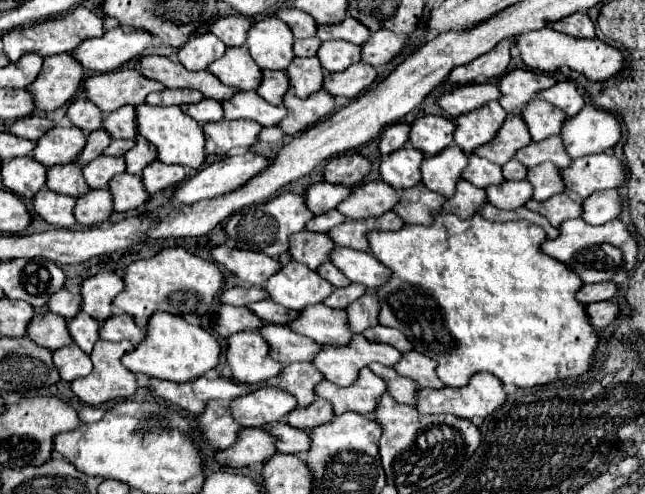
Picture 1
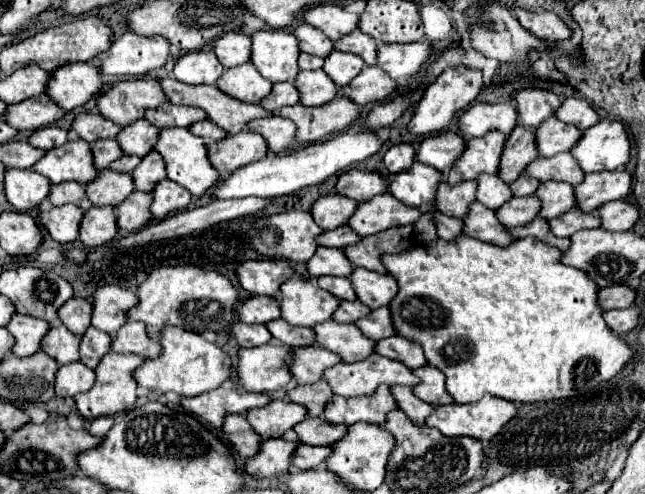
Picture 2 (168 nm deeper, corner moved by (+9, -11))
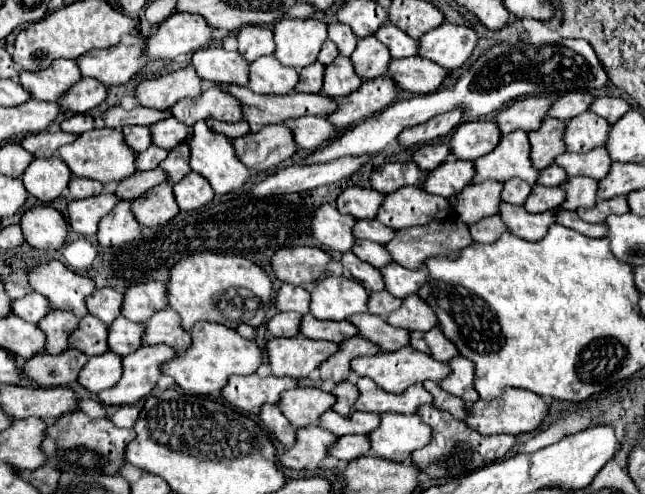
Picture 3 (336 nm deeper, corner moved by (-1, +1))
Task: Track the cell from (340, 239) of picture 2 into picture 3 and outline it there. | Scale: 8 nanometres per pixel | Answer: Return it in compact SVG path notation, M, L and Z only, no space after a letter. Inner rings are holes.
M358 220L356 228L354 228L354 236L366 238L366 240L372 240L372 242L378 242L378 244L388 244L396 236L396 230L386 228L378 220Z

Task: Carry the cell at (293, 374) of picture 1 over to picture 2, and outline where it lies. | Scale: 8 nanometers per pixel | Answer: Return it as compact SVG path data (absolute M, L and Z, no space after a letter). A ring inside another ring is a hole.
M318 380L316 384L300 384L286 392L288 400L294 404L302 404L308 410L308 416L320 416L324 412L326 400L332 396L332 390L324 380Z

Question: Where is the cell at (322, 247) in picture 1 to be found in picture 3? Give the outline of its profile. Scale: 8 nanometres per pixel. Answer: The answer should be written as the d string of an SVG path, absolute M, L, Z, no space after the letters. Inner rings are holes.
M356 240L352 252L356 252L360 256L360 260L366 260L368 264L374 264L374 268L384 268L386 264L392 262L392 256L386 250L386 246L378 244L378 242Z

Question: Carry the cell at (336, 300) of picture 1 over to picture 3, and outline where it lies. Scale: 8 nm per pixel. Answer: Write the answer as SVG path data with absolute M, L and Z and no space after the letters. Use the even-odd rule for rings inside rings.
M386 290L370 294L370 314L378 314L378 316L388 318L400 306L402 306L402 300L390 296L390 292L386 292Z

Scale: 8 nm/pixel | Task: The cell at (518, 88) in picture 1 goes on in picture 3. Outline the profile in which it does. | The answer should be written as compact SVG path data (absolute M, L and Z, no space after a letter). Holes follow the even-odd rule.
M568 92L554 102L554 108L550 108L550 116L560 118L560 120L576 118L588 112L594 100L596 96L592 92Z

